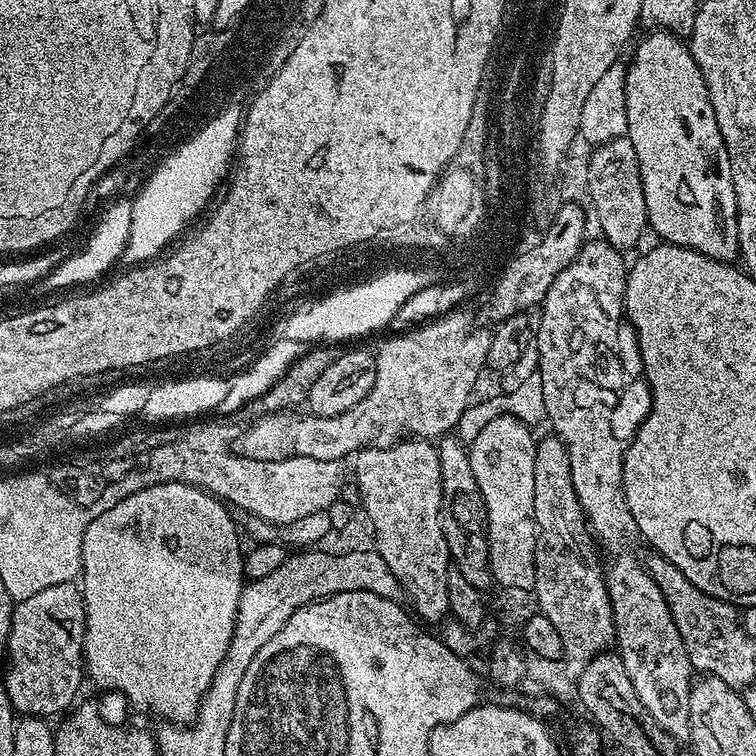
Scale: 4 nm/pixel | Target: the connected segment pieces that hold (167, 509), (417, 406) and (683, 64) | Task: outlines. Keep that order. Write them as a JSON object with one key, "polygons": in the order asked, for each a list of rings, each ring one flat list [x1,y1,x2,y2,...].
{"polygons":[[[169,483,152,485,138,490,119,502,118,506,94,518,92,525,84,535,84,558,82,561,82,591,84,594,84,667,89,681,93,680,100,688,109,688,112,692,121,692,129,705,140,708,153,708,160,716,168,716,176,711,195,709,202,697,208,693,214,674,224,660,226,650,232,641,236,625,236,611,240,601,241,589,246,583,244,574,244,556,240,550,240,536,236,528,228,524,229,509,211,492,195,484]],[[461,310,433,319,405,333,390,336,375,351,375,378,370,393,350,410,334,416,317,416,288,410,257,417,240,436,238,452,258,461,282,461,290,457,310,457,316,461,341,461,363,447,388,448,406,433,419,439,437,439,453,431,461,414,471,401,470,394,478,380,478,371,484,370,490,348,491,333,476,328,471,318]],[[652,30,647,35,637,46,632,56,632,65,627,65,624,81,628,107,626,138,638,158,651,231,656,231,661,241,693,248,711,260,735,261,740,256,740,238,734,234,736,194,732,167,726,142,716,121,714,106,708,100,708,87,689,45,681,37,663,30]]]}

